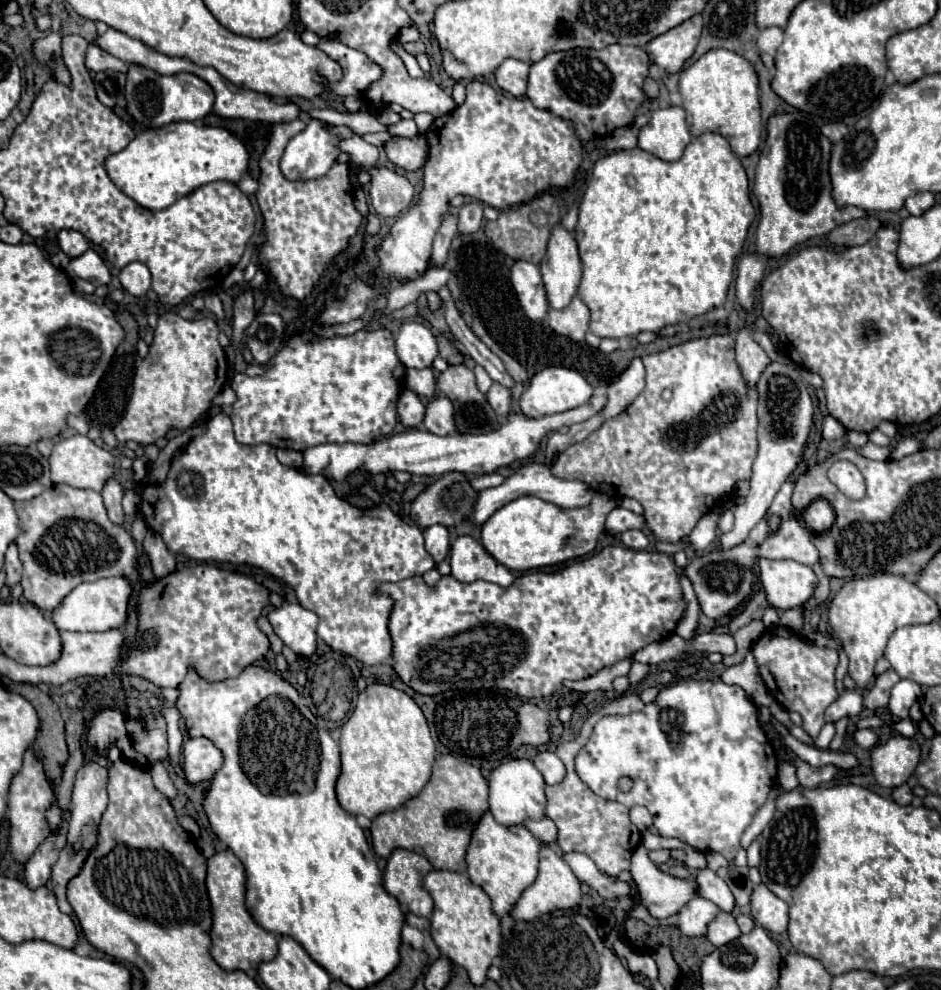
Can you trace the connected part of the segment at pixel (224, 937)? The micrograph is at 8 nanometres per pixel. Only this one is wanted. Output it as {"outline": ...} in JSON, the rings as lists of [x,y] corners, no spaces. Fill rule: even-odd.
{"outline":[[[221,850],[207,860],[207,894],[211,902],[211,956],[225,970],[249,972],[263,960],[273,960],[277,954],[277,936],[261,928],[245,908],[245,870],[241,860],[231,850]]]}

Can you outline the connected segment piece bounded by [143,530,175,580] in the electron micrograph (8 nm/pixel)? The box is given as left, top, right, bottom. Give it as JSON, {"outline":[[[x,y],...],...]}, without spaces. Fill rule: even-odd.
{"outline":[[[147,532],[143,540],[143,548],[151,560],[151,567],[156,580],[175,570],[175,556],[167,550],[163,538],[157,532]]]}

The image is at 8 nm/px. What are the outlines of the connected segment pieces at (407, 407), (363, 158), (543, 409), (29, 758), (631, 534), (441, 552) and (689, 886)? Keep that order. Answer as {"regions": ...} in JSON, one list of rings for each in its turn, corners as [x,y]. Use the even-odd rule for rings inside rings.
{"regions":[[[[405,390],[399,398],[397,414],[405,428],[419,428],[425,418],[425,404],[421,402],[421,398],[415,392]]],[[[351,136],[349,140],[341,140],[339,142],[339,148],[347,154],[351,154],[351,160],[349,164],[361,164],[361,166],[375,166],[377,164],[377,158],[379,158],[379,152],[375,146],[367,144],[361,136]]],[[[549,366],[539,370],[527,384],[527,388],[523,390],[521,398],[519,398],[519,406],[521,412],[533,418],[545,416],[545,414],[557,414],[557,412],[565,412],[571,408],[577,408],[581,404],[587,404],[591,398],[593,388],[587,384],[587,380],[573,368],[565,368],[565,366]]],[[[29,748],[23,754],[21,770],[11,780],[9,806],[7,806],[7,816],[9,816],[9,822],[11,822],[11,838],[9,838],[9,842],[11,842],[13,858],[17,862],[23,864],[35,852],[35,848],[45,840],[45,836],[49,834],[43,814],[51,806],[51,802],[53,802],[53,790],[51,790],[51,784],[47,782],[45,774],[43,774],[43,764],[33,754],[33,750]]],[[[625,530],[625,534],[615,534],[627,548],[633,550],[645,550],[649,546],[649,538],[645,536],[643,530]]],[[[431,526],[423,530],[425,550],[433,556],[435,564],[441,564],[449,554],[449,532],[445,526]]],[[[639,846],[631,858],[631,876],[637,884],[639,900],[653,918],[669,918],[697,892],[693,880],[679,880],[661,872],[647,856],[647,848]]]]}

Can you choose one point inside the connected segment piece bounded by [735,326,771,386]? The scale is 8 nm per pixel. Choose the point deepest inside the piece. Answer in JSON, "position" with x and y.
{"position":[751,358]}

